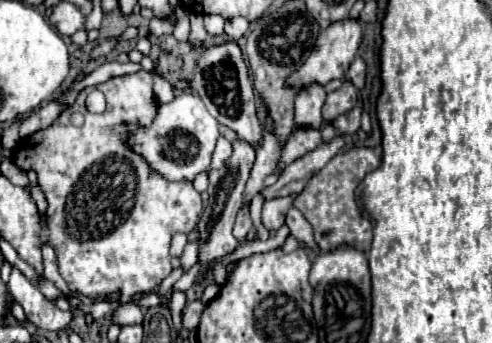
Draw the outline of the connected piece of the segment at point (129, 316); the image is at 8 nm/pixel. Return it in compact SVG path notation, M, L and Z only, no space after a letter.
M128 302L128 304L120 304L116 314L114 314L114 322L116 324L140 324L142 322L142 310L134 304L134 302Z

